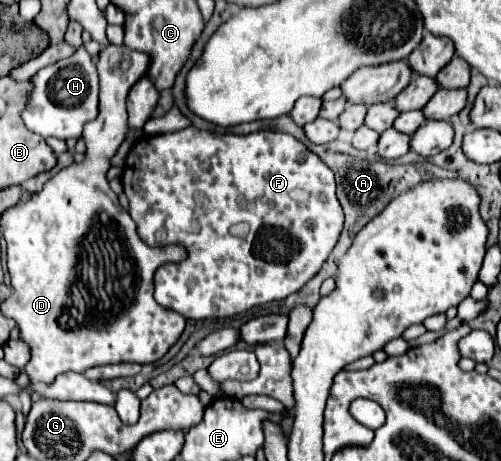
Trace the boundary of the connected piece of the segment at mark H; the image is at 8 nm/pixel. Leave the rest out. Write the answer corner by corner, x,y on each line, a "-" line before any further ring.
79,47
71,57
43,67
31,77
33,91
29,105
23,111
23,121
29,131
41,137
69,139
81,137
83,125
93,121
99,113
99,73
91,55

